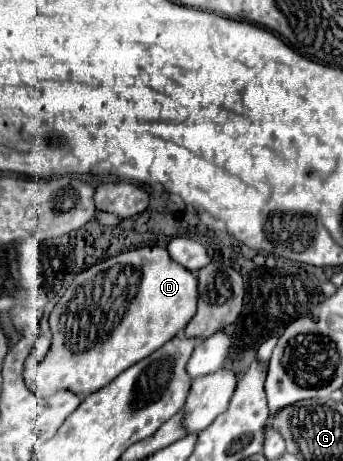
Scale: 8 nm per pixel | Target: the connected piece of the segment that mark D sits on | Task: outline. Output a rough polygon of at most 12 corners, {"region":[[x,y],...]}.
{"region":[[164,247],[82,271],[28,389],[102,389],[188,325]]}

